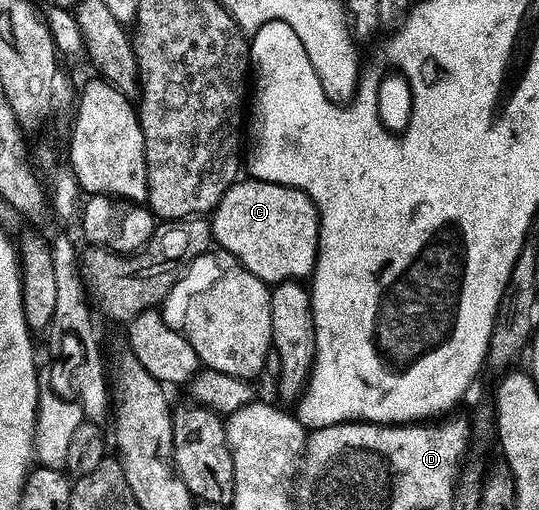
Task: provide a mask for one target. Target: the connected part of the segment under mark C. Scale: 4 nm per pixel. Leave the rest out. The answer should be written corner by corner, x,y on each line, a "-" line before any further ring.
253,179
239,180
238,184
231,185
230,190
224,195
224,199
218,204
217,209
212,214
213,240
216,242
219,250
225,250
233,256
240,265
244,266
248,271
252,271
252,275
256,275
256,279
260,279
264,284
275,287
284,284
286,281
305,282
307,279
313,278
314,268
318,265
318,240
320,239
320,219
318,218
318,208
312,203
312,199
304,191
299,189
289,189
286,185
277,185
276,183
268,183
267,181
256,181

